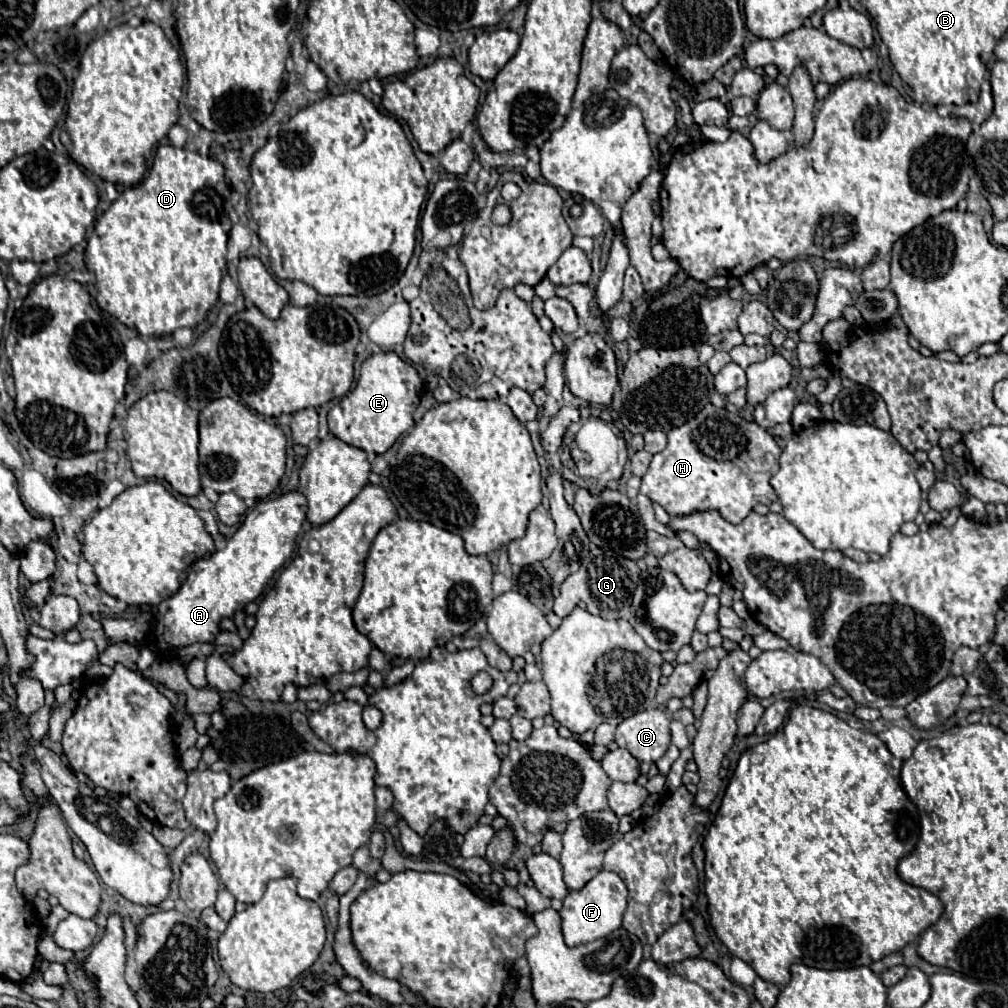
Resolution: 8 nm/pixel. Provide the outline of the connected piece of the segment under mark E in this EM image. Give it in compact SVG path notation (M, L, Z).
M395 352L373 354L363 362L357 386L329 410L329 430L367 454L383 454L401 434L413 428L413 412L421 402L421 394L423 380L409 362L403 362Z

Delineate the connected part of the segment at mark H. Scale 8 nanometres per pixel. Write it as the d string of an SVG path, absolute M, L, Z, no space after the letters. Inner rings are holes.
M707 404L693 420L671 430L667 438L667 448L653 456L649 470L641 480L641 494L661 504L669 516L689 516L695 512L717 510L727 522L739 524L757 504L771 506L777 500L769 478L779 470L782 449L759 424L745 422L727 408L715 408L713 404Z

